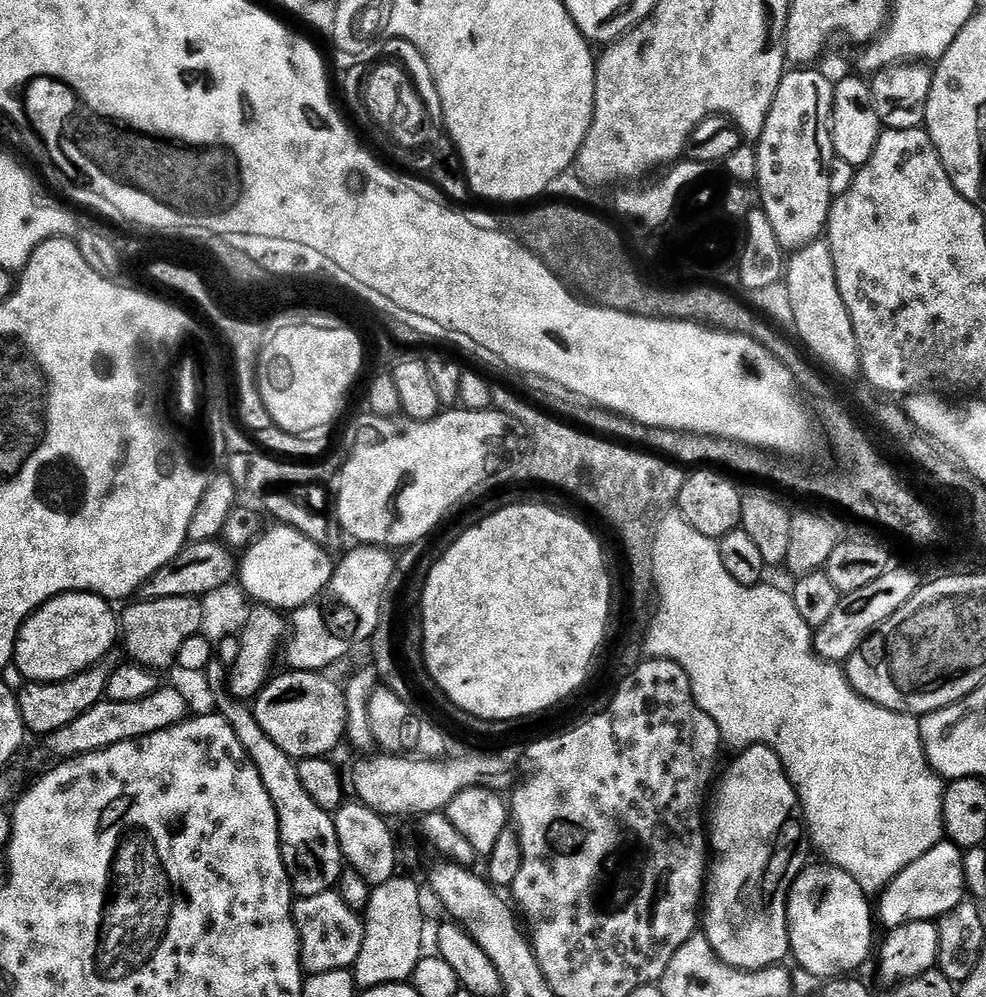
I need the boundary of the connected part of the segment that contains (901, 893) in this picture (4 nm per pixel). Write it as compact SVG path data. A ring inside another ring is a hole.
M951 842L935 844L918 862L906 866L898 878L888 883L888 887L878 897L878 920L891 930L919 920L939 921L954 906L966 899L966 887L963 874L964 852Z

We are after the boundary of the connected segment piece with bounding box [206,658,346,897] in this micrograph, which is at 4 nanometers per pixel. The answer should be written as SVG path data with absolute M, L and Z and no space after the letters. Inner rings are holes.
M213 658L206 669L208 688L212 691L217 706L220 707L217 708L219 715L223 716L226 722L230 722L234 734L238 734L238 742L242 742L248 760L254 762L262 778L262 786L266 786L274 802L280 827L280 849L293 893L297 897L302 897L333 891L339 885L340 874L346 867L340 855L338 834L332 821L333 813L322 810L322 806L318 806L314 803L314 798L306 794L302 781L298 778L297 761L282 750L278 750L274 742L270 742L266 730L258 726L255 711L245 701L236 699L228 691L229 675L229 669L225 664Z

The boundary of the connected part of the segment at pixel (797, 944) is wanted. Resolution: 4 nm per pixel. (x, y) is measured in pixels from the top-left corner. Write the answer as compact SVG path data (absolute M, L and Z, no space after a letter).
M820 862L817 868L812 866L805 867L800 876L793 882L792 888L788 891L788 947L790 949L791 959L796 959L806 971L812 976L824 976L823 978L844 978L849 974L856 974L860 967L868 960L868 955L873 955L874 944L872 948L872 920L874 924L874 908L870 905L870 897L867 892L862 890L862 886L858 886L858 882L854 882L854 878L850 878L850 874L846 874L840 868L833 868L827 862Z

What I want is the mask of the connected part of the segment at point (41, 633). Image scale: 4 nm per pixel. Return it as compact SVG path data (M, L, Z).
M65 592L63 596L47 600L21 626L16 639L14 666L22 673L25 681L53 684L99 665L103 661L100 659L118 644L118 616L117 613L112 613L112 608L113 605L109 601L94 595L93 592Z

